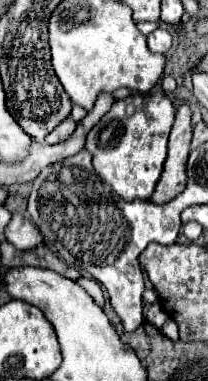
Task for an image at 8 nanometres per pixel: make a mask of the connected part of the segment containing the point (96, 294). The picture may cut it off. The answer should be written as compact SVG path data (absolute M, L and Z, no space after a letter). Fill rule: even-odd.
M81 278L79 284L89 292L89 296L103 308L105 306L105 298L103 298L103 292L101 292L101 286L95 282L95 280L89 280L89 278Z

